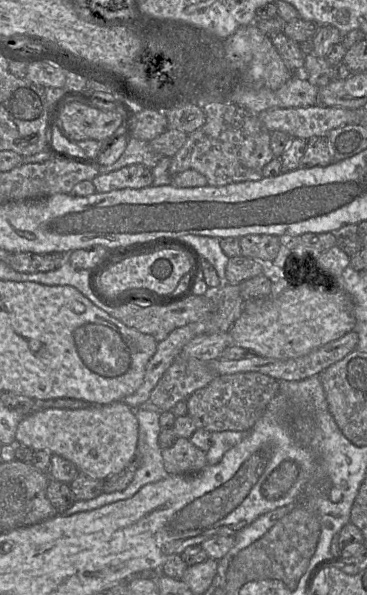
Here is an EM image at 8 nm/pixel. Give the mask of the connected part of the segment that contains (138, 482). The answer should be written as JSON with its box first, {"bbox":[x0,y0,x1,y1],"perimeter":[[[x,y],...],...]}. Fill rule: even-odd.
{"bbox":[61,401,170,515],"perimeter":[[[149,401],[141,407],[135,409],[136,417],[139,422],[139,437],[136,451],[136,459],[138,461],[138,469],[130,482],[130,484],[122,491],[115,491],[111,493],[101,493],[96,498],[90,500],[79,500],[75,501],[73,505],[68,508],[65,512],[61,513],[64,515],[73,515],[78,512],[90,511],[104,505],[131,498],[134,496],[144,485],[160,481],[170,474],[165,470],[162,458],[162,449],[159,446],[158,438],[161,432],[159,414],[164,412],[158,407],[150,403]]]}

